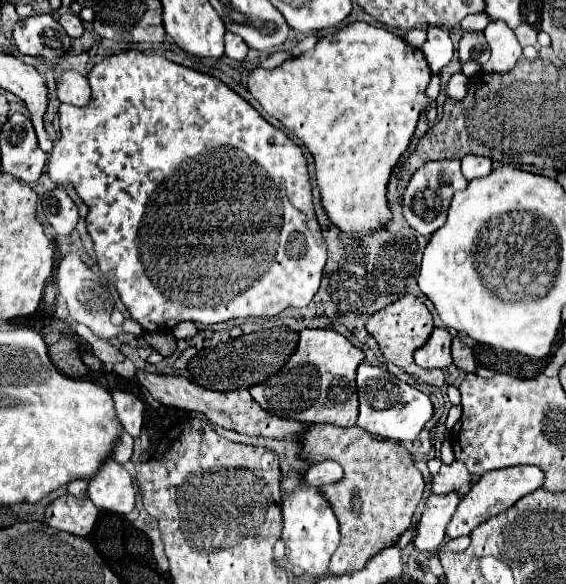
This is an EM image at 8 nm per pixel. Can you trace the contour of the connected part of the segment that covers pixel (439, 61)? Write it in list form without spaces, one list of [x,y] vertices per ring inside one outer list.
[[[428,27],[428,37],[420,51],[426,55],[432,73],[438,73],[444,65],[448,65],[454,57],[454,47],[450,35],[440,27]]]

